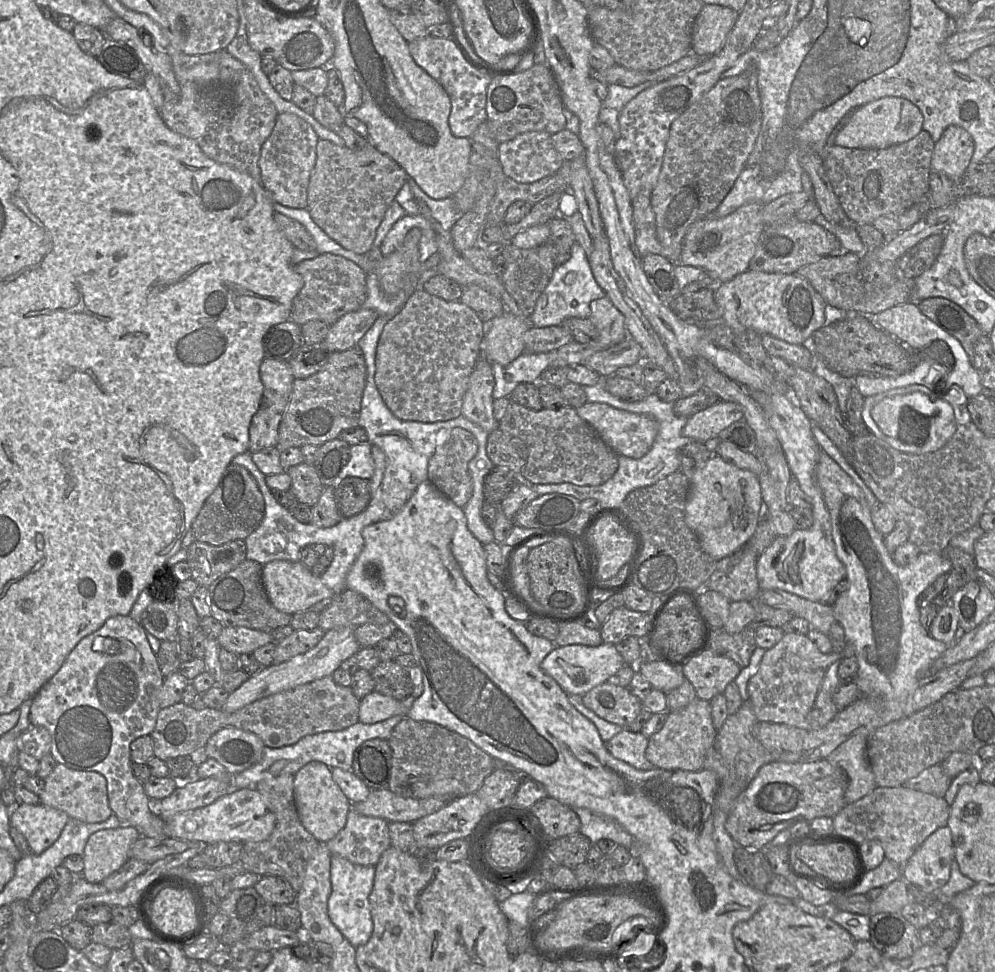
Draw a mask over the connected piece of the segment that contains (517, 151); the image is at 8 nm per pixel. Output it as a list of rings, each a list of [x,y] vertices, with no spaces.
[[[545,131],[522,133],[499,144],[499,161],[506,176],[518,183],[533,183],[553,175],[564,163]]]

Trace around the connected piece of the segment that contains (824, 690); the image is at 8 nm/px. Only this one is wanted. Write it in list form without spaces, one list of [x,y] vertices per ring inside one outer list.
[[[784,633],[781,640],[765,650],[759,668],[748,681],[748,700],[758,722],[786,724],[814,730],[825,726],[839,712],[833,702],[841,661],[854,656],[853,645],[846,642],[840,653],[822,653],[804,634]]]

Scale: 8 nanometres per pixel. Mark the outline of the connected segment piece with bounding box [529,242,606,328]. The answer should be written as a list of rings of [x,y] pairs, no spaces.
[[[575,242],[571,247],[570,259],[555,268],[548,285],[539,296],[529,323],[536,328],[545,328],[560,326],[569,318],[589,318],[590,303],[604,296],[606,293],[595,280],[584,249]]]

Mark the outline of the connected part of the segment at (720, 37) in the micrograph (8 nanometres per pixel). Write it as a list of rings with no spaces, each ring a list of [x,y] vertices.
[[[705,4],[692,29],[691,51],[699,56],[712,56],[724,46],[739,12],[731,8]]]

